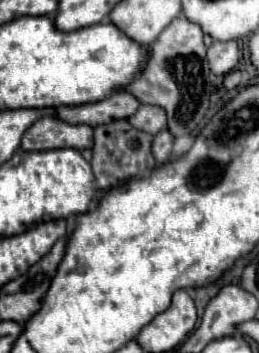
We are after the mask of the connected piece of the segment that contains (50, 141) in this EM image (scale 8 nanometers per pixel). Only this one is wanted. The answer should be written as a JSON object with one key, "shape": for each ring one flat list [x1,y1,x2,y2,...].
{"shape":[[45,115,33,123,23,139,21,149,41,151,49,147,73,147,73,149,91,149,93,147,93,127,89,125,69,125,57,117]]}

